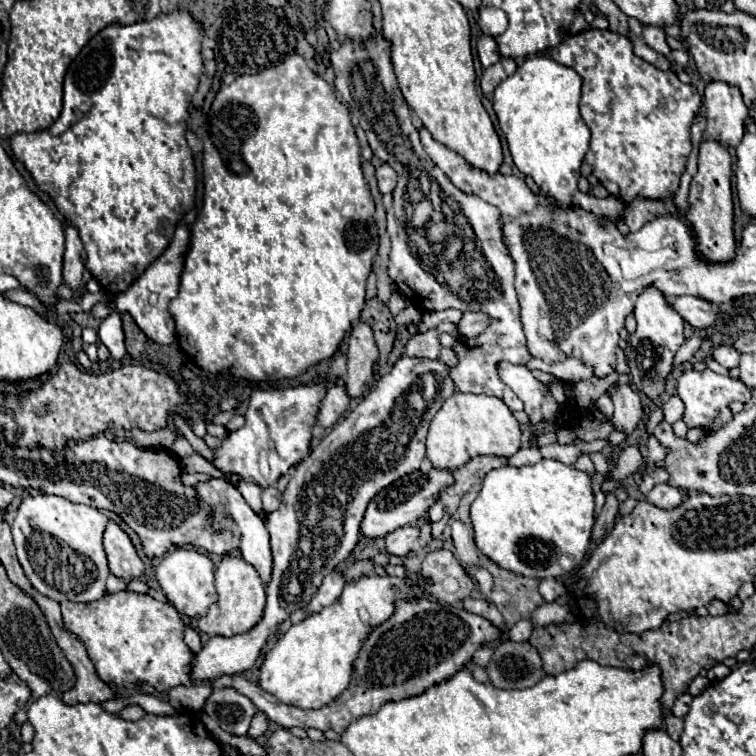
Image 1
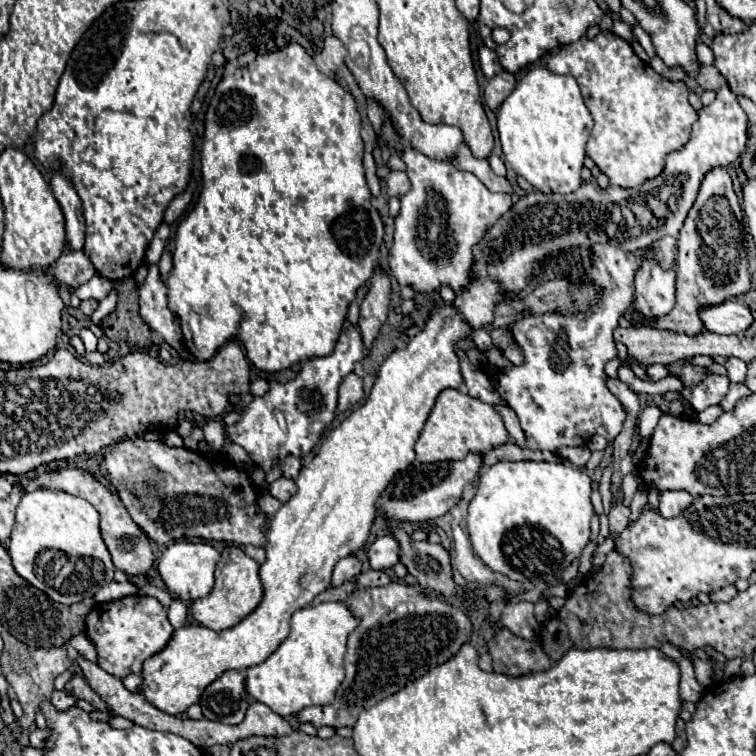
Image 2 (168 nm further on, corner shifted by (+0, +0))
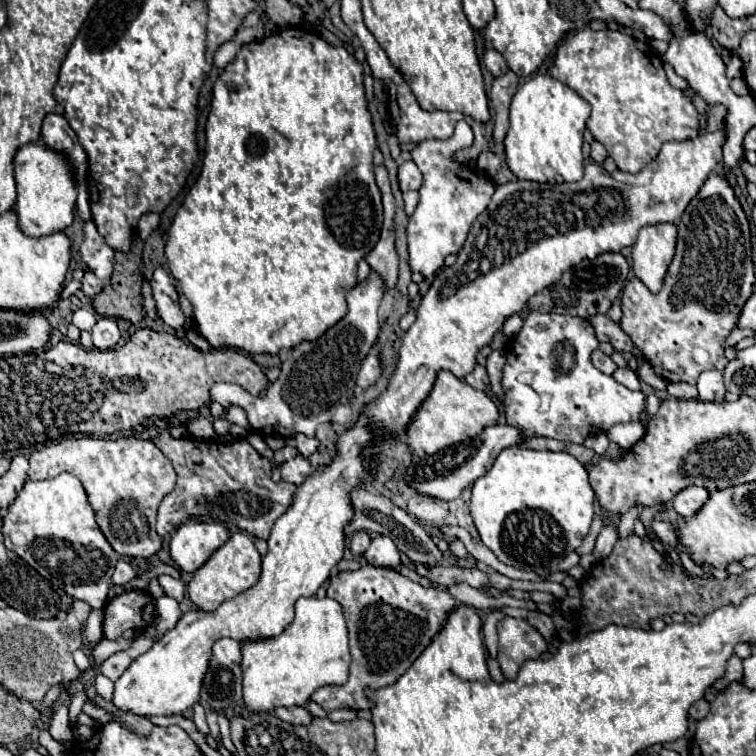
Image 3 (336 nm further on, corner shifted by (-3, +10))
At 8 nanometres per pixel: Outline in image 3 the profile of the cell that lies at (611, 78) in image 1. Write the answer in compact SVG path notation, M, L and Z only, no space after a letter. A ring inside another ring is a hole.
M585 28L565 36L557 44L551 74L553 78L559 78L563 84L571 86L571 90L575 90L581 98L585 98L591 104L591 118L587 120L587 128L593 134L593 138L607 148L609 156L615 160L621 172L629 174L641 172L645 164L657 158L663 142L687 140L693 138L699 130L699 112L693 106L693 100L683 90L673 88L667 82L661 58L655 52L651 54L651 48L647 44L633 40L623 32L613 30L593 32Z

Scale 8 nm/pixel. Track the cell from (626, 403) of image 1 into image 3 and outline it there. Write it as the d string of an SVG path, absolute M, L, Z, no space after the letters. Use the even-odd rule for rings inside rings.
M595 350L595 352L591 354L591 362L593 362L593 366L595 366L597 370L601 370L603 374L609 374L609 376L617 370L617 364L615 364L609 356L605 356L601 350Z

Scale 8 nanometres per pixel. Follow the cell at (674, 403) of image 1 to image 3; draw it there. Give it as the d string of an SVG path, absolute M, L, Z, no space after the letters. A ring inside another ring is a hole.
M671 382L667 386L667 392L675 398L681 398L681 400L693 400L697 398L697 388L691 386L691 384L685 384L685 382Z

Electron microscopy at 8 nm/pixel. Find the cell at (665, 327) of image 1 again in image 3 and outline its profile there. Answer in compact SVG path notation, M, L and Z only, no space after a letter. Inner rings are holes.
M655 224L645 226L633 246L633 272L653 294L663 286L675 254L675 240L677 228L673 224Z

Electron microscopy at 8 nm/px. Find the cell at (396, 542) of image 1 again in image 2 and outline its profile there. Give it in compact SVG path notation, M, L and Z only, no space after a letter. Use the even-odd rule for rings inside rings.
M382 536L382 538L376 538L368 552L368 562L374 570L390 570L394 564L398 564L398 542L394 536Z

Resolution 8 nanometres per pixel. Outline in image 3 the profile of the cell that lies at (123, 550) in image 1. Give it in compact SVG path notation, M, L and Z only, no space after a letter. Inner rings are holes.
M71 436L49 446L41 446L29 456L29 478L47 480L61 472L77 476L87 490L97 524L107 542L121 556L151 558L161 548L155 532L159 502L175 488L175 470L169 458L149 440L119 438L115 442L91 436Z

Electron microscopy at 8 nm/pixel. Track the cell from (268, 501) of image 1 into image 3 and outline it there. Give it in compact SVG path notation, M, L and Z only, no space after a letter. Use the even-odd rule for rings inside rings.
M295 456L293 460L289 460L281 466L281 478L295 486L299 486L311 472L313 472L313 466L303 456Z

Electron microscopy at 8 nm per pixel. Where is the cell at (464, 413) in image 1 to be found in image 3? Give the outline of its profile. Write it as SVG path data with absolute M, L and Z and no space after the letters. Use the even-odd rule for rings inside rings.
M443 370L439 372L431 394L417 410L411 426L407 428L407 444L417 456L435 454L447 446L479 436L487 426L497 424L497 420L499 420L497 404L485 392L471 388L467 382Z

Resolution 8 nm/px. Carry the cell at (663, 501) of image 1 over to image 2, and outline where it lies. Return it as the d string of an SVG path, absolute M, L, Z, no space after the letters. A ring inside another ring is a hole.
M680 490L680 492L662 492L660 494L660 506L658 506L658 512L664 516L664 518L674 518L674 516L680 516L690 504L692 504L694 496L690 496L688 492Z

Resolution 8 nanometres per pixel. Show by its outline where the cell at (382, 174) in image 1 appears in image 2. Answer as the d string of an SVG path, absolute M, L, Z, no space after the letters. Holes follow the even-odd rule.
M392 172L386 180L386 190L388 190L388 196L404 196L410 188L410 180L406 176L406 172Z

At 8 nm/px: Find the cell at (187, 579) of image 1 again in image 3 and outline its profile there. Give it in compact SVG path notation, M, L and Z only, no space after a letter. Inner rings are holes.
M185 522L171 538L171 560L181 572L193 574L211 558L219 546L227 542L227 538L229 532L217 522Z

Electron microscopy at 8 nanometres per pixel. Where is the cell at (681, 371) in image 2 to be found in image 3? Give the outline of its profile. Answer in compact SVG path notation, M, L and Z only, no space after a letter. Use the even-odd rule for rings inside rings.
M711 174L701 186L699 194L689 202L677 234L677 252L669 266L665 284L659 294L651 294L639 278L627 282L625 292L621 292L621 328L631 336L631 340L643 350L653 370L669 382L695 384L703 370L723 370L727 358L723 356L723 340L735 328L735 318L739 318L739 306L747 302L755 288L755 272L751 260L751 232L747 216L735 198L733 188L721 174Z

